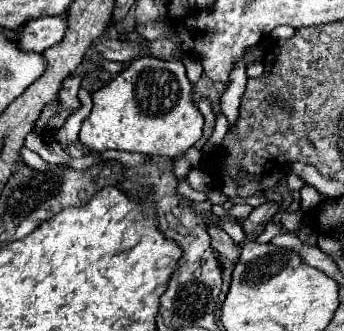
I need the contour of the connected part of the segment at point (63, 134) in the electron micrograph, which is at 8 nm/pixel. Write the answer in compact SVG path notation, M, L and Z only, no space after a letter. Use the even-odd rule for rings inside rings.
M80 88L78 98L83 105L68 117L66 123L56 133L56 140L65 146L74 145L78 140L82 121L88 117L93 107L91 95L86 89Z

